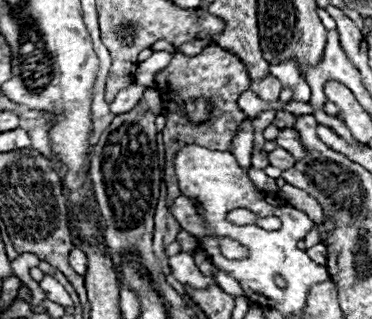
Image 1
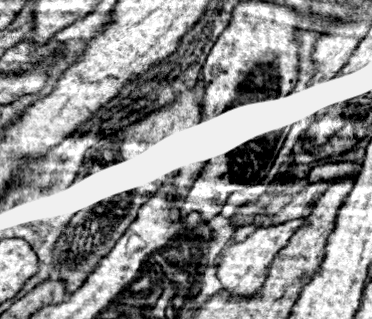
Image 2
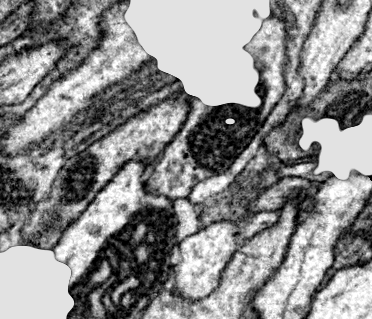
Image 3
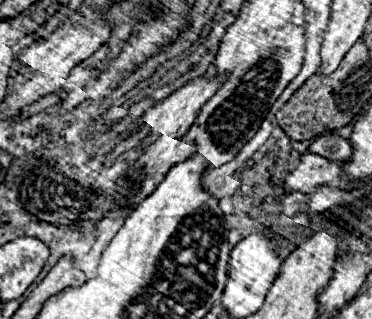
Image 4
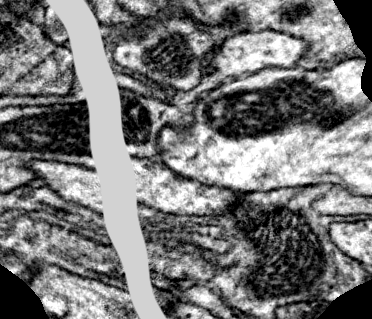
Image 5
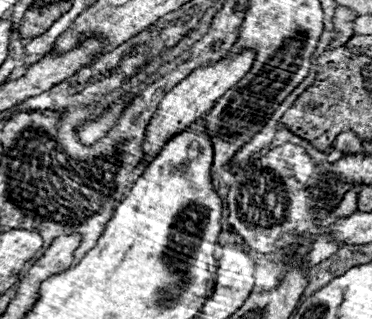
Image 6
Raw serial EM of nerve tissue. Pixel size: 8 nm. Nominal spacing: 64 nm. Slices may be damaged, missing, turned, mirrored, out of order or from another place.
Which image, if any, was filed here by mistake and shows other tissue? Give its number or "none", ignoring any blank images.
1

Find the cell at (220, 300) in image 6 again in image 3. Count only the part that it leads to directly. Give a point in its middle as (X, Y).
(204, 256)

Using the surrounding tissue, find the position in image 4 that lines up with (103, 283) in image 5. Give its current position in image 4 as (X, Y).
(102, 43)

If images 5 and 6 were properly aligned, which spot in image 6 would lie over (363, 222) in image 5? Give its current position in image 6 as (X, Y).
(18, 268)

